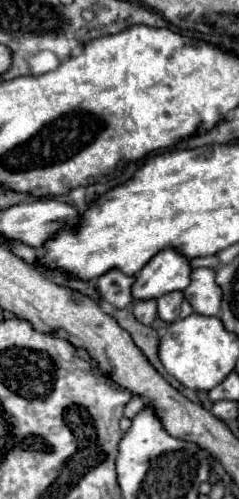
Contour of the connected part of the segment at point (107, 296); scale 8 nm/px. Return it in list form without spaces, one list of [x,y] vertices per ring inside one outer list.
[[[111,269],[109,273],[101,275],[95,283],[95,289],[97,289],[97,295],[101,301],[107,301],[111,303],[115,309],[125,309],[131,305],[131,285],[133,285],[133,277],[121,273],[119,269]]]

